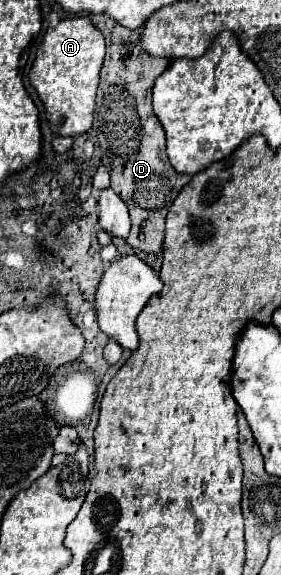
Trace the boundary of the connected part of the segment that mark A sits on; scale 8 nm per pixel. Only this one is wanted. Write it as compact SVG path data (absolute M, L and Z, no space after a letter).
M86 16L60 20L54 30L46 32L28 78L46 108L46 118L54 134L76 136L86 134L92 128L102 62L104 38Z

